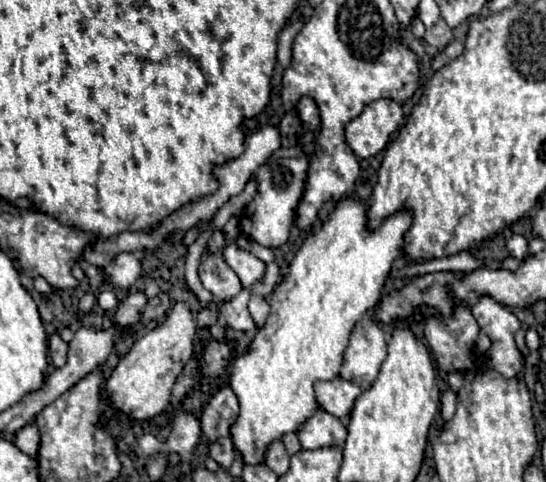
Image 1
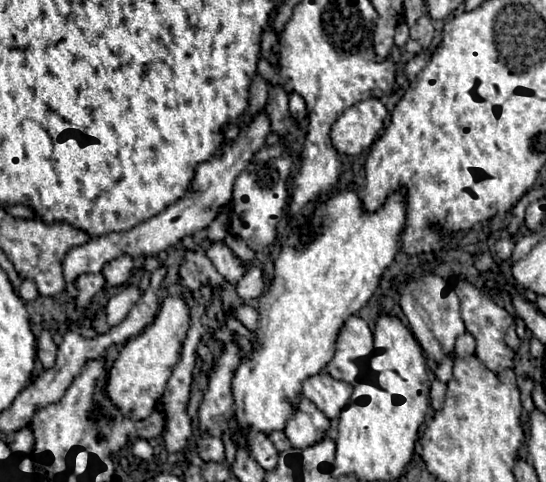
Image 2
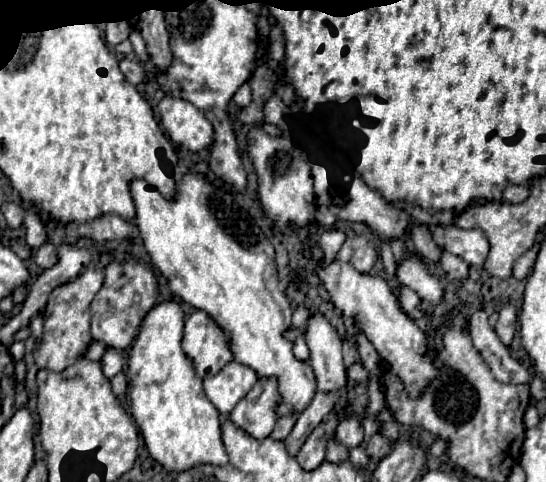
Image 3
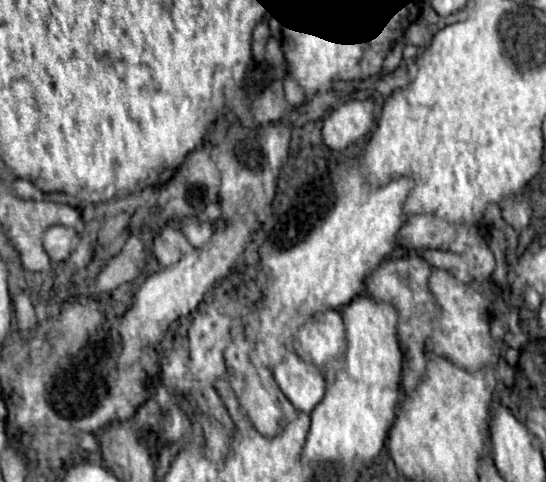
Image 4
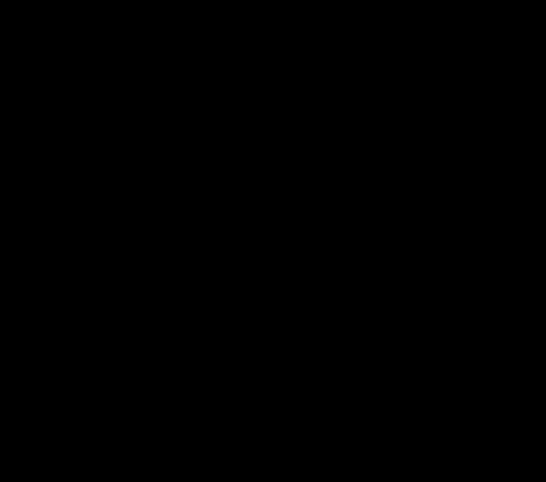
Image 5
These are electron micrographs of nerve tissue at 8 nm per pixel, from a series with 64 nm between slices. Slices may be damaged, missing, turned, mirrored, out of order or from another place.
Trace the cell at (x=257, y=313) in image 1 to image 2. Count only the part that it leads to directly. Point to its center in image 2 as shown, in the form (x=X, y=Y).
(x=249, y=317)

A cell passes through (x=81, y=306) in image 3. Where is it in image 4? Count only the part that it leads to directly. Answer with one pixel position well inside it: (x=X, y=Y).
(x=464, y=337)

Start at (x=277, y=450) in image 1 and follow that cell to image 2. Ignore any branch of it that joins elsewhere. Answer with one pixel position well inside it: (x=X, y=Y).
(x=261, y=448)

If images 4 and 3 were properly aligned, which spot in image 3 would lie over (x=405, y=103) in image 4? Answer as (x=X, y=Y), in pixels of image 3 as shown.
(x=131, y=100)

